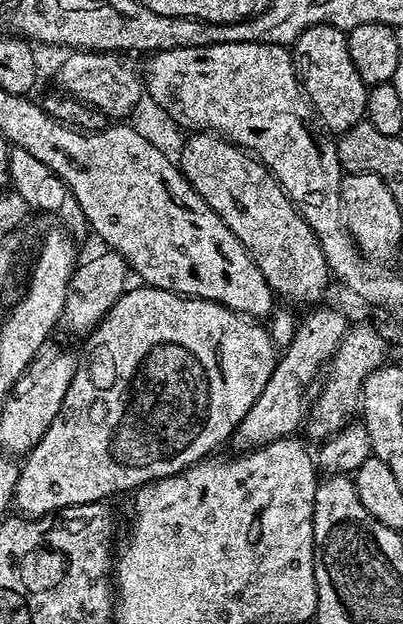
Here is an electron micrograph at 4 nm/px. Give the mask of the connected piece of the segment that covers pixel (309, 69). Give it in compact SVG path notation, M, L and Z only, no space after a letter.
M314 25L298 37L293 46L295 71L301 75L301 88L310 108L335 132L335 135L352 129L364 120L367 111L368 86L357 75L353 59L349 59L347 33L332 25Z

